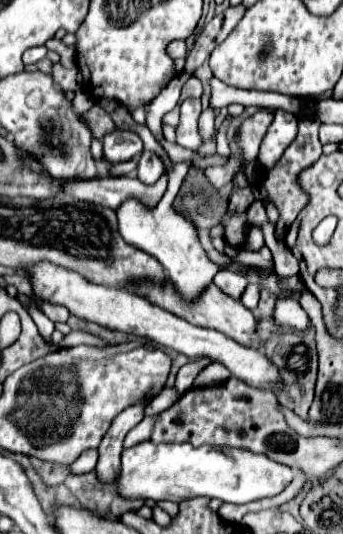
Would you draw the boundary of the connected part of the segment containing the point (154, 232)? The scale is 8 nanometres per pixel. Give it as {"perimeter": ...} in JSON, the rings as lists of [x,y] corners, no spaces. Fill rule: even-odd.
{"perimeter":[[[189,162],[173,164],[173,172],[169,174],[169,188],[167,188],[163,200],[157,204],[157,208],[147,210],[139,200],[129,198],[129,202],[123,202],[121,208],[117,210],[117,218],[119,218],[119,234],[123,236],[123,240],[145,250],[153,258],[157,258],[163,264],[169,280],[173,280],[173,284],[177,286],[177,292],[185,300],[195,300],[221,268],[217,264],[213,264],[207,258],[207,254],[203,252],[193,224],[187,222],[181,214],[177,214],[171,206],[189,168],[191,168]]]}

